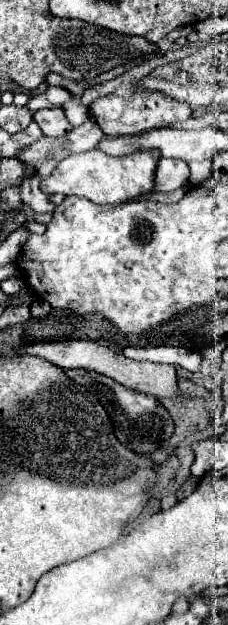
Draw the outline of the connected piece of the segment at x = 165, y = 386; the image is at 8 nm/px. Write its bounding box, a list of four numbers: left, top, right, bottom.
[18,339,178,399]

